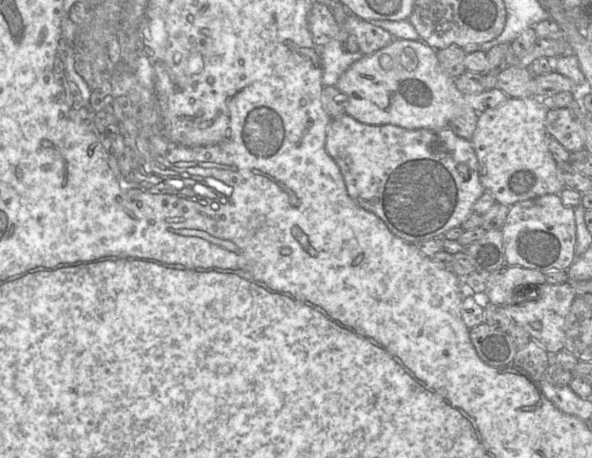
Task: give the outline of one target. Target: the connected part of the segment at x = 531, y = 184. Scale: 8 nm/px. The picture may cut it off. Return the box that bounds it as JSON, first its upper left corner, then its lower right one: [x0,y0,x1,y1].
[470,97,564,206]

